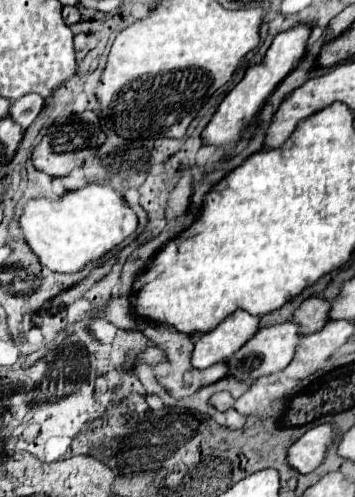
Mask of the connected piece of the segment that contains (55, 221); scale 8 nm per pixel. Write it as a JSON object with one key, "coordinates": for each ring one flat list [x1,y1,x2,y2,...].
{"coordinates":[[88,184,80,190,66,192,60,200,38,198,26,202,20,226,28,246,44,266,54,272,78,274,86,264,104,258,120,242,132,236,138,230,138,218,114,188]]}

